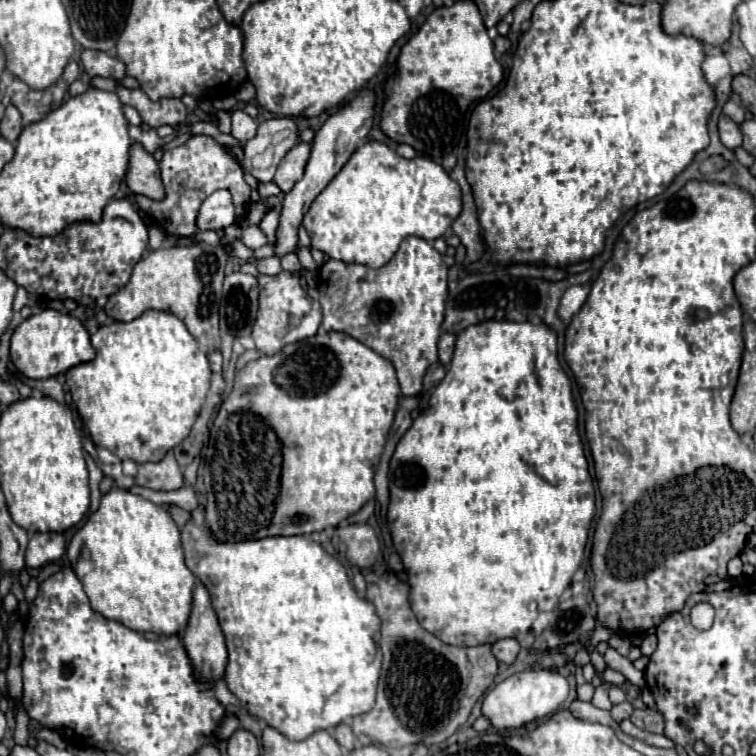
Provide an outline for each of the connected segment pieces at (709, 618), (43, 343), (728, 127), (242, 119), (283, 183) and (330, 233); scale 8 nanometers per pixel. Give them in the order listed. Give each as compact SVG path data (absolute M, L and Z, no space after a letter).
M705 602L696 604L690 613L691 624L699 630L708 630L714 621L715 611Z
M43 310L39 314L29 316L15 328L11 336L11 362L23 376L33 380L57 376L73 366L91 362L93 358L95 350L89 342L89 332L77 318L61 314L57 310Z
M721 114L721 118L719 118L719 136L721 136L721 142L731 150L735 150L743 144L741 128L725 114Z
M235 110L233 116L231 116L231 120L233 120L233 132L231 134L237 140L247 142L247 140L251 140L255 136L255 132L257 132L257 120L253 120L251 116L247 116L241 110Z
M297 144L297 146L293 146L293 148L285 154L285 158L281 160L281 164L279 164L277 172L275 172L273 182L275 182L283 192L289 192L289 190L293 188L293 184L303 176L303 170L305 170L309 152L311 152L311 146L309 146L309 144Z
M371 140L359 146L339 174L327 184L327 188L313 200L303 218L303 226L311 238L311 246L321 250L333 260L347 264L363 264L369 268L381 268L397 252L399 244L407 236L423 236L423 240L437 240L453 224L461 212L461 188L447 172L427 156L407 160L391 150L387 144Z

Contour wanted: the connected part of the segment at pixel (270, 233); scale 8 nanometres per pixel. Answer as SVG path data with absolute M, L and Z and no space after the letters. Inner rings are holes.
M273 208L273 210L269 210L267 214L265 214L265 218L261 220L261 224L259 224L259 228L267 234L267 238L269 238L269 244L273 244L273 236L275 236L275 228L277 228L277 218L279 218L279 214L277 214L277 208Z

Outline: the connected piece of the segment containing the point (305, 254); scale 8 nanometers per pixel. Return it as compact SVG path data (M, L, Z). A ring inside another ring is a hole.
M299 248L297 250L297 256L299 256L299 262L301 262L301 266L307 270L307 272L317 272L319 270L319 266L317 266L317 262L313 260L313 256L311 256L311 252L307 250L307 248Z

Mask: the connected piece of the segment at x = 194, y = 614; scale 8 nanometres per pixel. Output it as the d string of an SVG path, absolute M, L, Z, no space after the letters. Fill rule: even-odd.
M197 582L197 586L193 590L193 608L191 608L191 616L189 616L185 634L183 634L183 644L187 648L187 654L189 654L189 658L191 658L193 666L195 666L195 674L197 674L199 680L215 682L215 680L223 678L223 672L225 672L225 666L227 666L225 636L221 632L217 614L215 614L213 606L211 606L209 592L201 582Z

